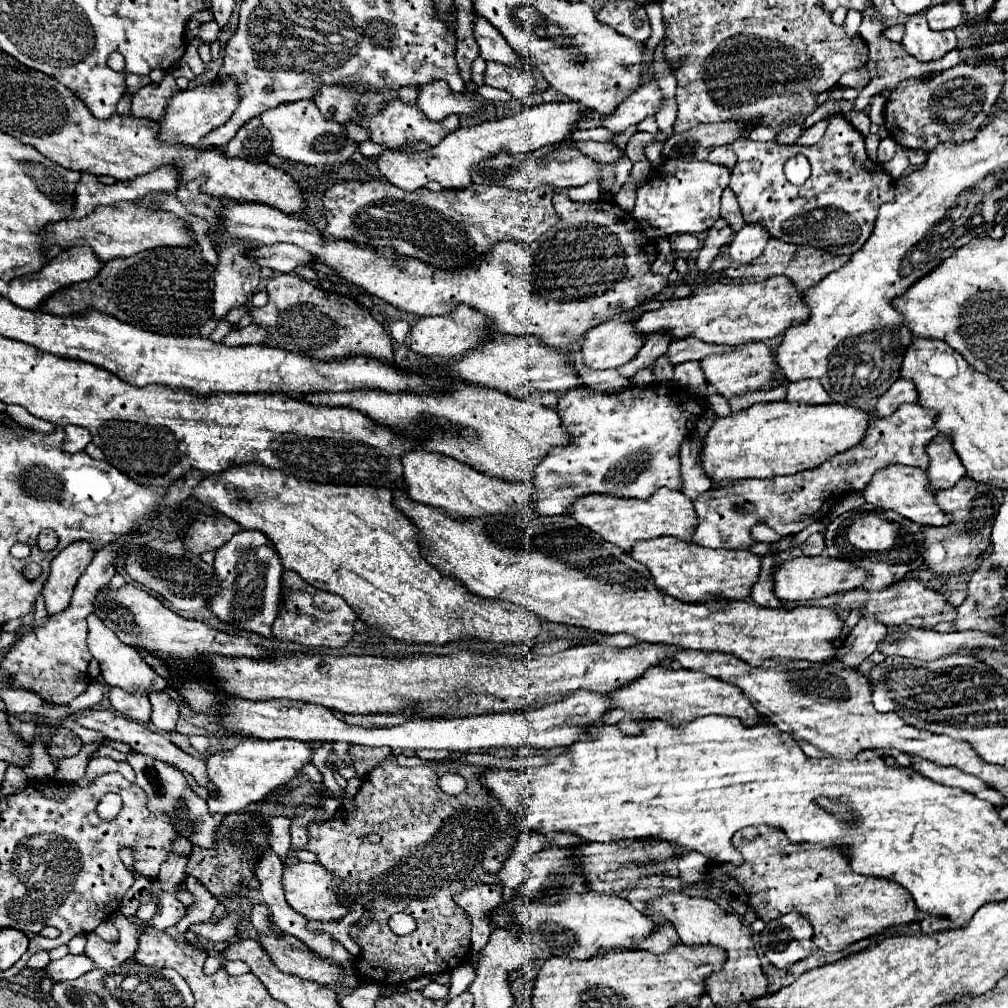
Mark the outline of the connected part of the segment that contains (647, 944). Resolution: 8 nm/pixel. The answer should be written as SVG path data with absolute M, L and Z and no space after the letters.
M665 922L665 924L657 924L655 932L651 932L651 936L647 936L647 940L639 940L639 944L635 944L635 946L649 950L653 954L659 954L659 952L667 952L673 944L679 944L679 942L681 940L679 940L675 928Z

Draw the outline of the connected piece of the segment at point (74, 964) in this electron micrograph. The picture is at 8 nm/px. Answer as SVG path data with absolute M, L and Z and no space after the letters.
M67 954L65 958L61 960L55 960L55 962L49 962L45 966L45 972L41 972L39 976L51 976L53 982L59 982L59 980L75 980L79 978L81 974L93 970L95 964L91 964L91 960L87 960L85 954Z

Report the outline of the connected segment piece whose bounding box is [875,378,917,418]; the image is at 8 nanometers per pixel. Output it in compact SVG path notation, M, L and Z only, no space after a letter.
M899 378L883 396L879 396L879 402L875 406L875 416L877 418L887 418L891 416L901 404L915 402L917 400L917 390L911 380Z

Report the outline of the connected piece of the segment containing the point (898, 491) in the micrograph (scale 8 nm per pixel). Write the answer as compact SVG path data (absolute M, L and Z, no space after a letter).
M889 464L887 468L879 468L879 472L875 472L871 482L863 490L863 498L869 504L873 504L875 508L893 510L893 512L897 512L897 514L921 524L921 526L949 524L947 516L935 504L933 492L927 490L927 474L921 468L911 468L911 466L903 466L903 464Z

